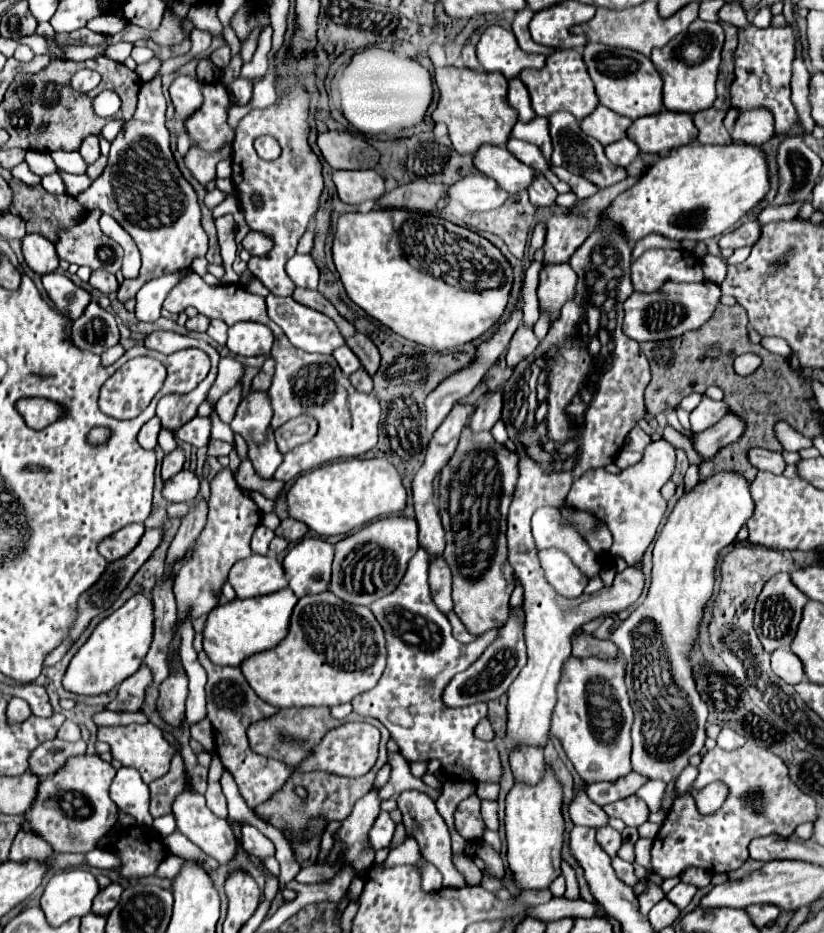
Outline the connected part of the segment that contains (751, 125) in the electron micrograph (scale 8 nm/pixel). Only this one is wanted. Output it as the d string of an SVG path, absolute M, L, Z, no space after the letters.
M758 106L758 108L750 108L744 110L736 124L734 124L734 132L732 138L736 142L746 142L750 146L760 146L764 142L768 142L774 134L774 116L770 114L768 108Z

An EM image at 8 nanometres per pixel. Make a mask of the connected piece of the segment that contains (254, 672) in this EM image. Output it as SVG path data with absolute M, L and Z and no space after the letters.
M332 592L298 600L288 636L272 650L242 662L242 674L252 690L274 708L338 706L370 690L386 666L384 630L366 606L354 606Z

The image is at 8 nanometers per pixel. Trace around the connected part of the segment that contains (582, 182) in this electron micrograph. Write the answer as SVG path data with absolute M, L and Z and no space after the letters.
M552 168L552 172L554 172L560 180L564 180L580 200L582 200L582 198L588 198L588 196L594 196L594 194L598 192L598 186L590 184L590 182L588 182L586 178L582 178L582 176L576 176L576 174L566 172L564 168Z

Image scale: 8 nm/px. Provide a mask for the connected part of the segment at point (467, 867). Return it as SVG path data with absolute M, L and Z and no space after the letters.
M452 854L452 864L466 878L468 886L478 886L482 882L480 868L476 868L474 862L470 862L470 858L466 858L464 854Z

